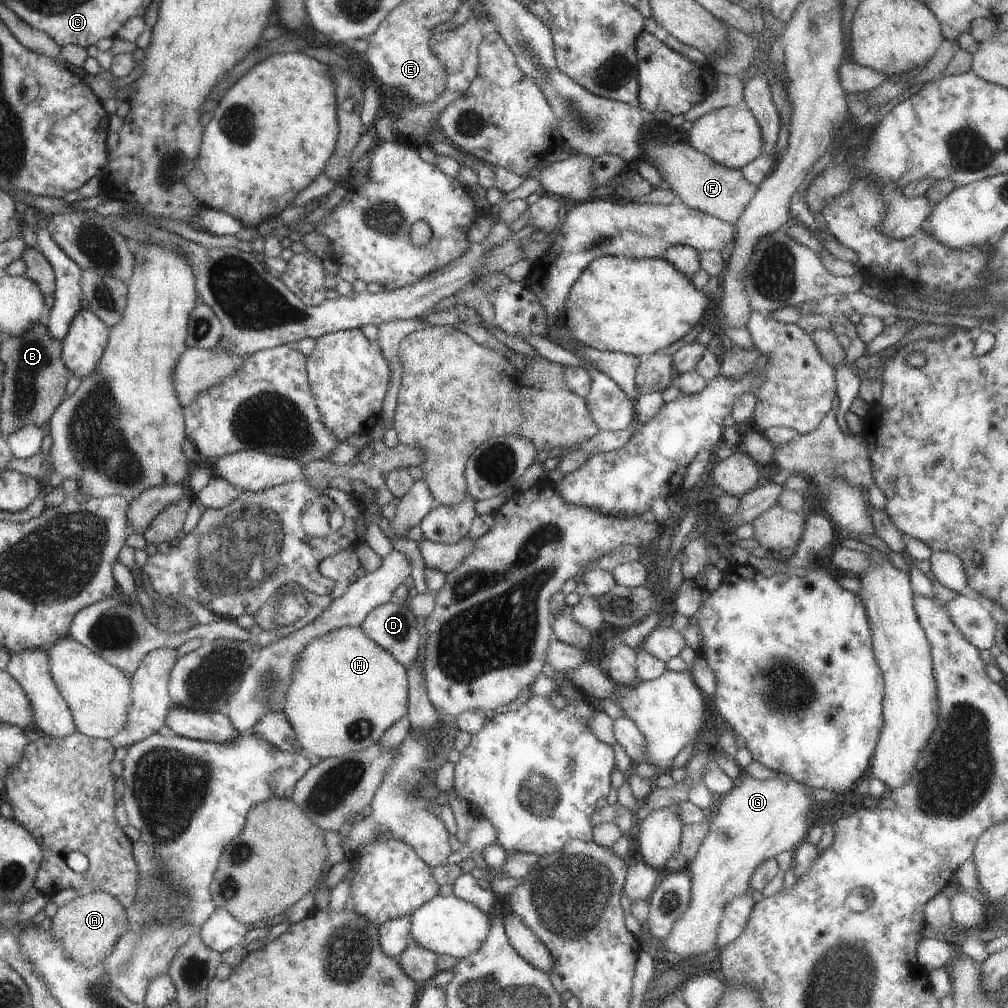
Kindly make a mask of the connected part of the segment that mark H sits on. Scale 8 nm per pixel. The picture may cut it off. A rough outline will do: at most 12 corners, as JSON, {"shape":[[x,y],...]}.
{"shape":[[360,625],[298,654],[282,711],[308,756],[367,749],[407,670]]}

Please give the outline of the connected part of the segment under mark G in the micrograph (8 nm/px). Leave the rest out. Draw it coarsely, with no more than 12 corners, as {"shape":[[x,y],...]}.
{"shape":[[740,776],[690,862],[658,950],[718,948],[724,904],[806,840],[811,786]]}

